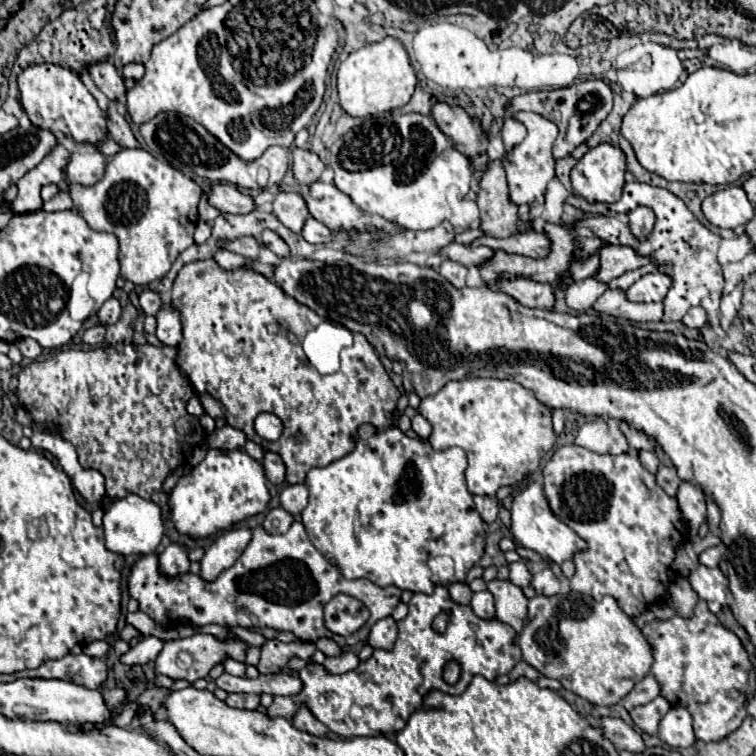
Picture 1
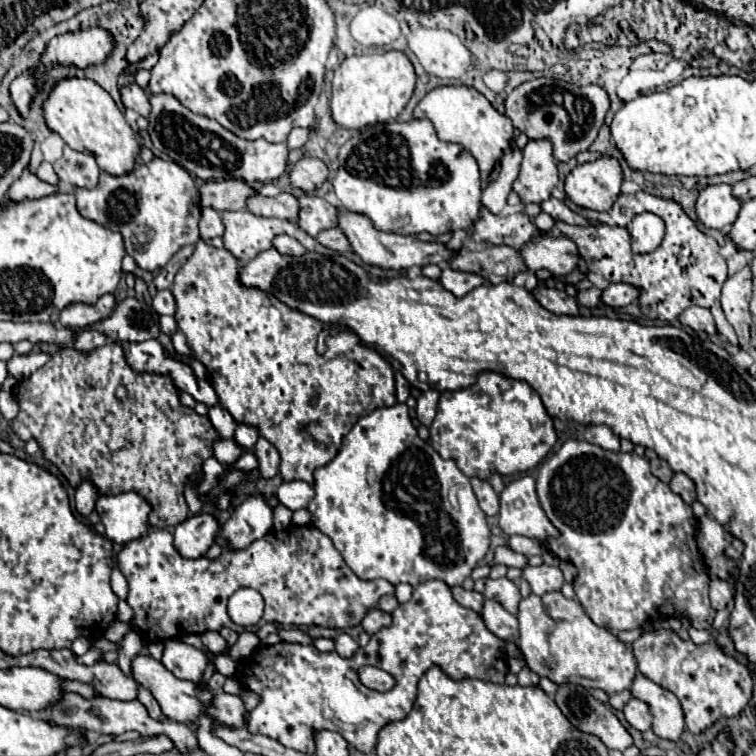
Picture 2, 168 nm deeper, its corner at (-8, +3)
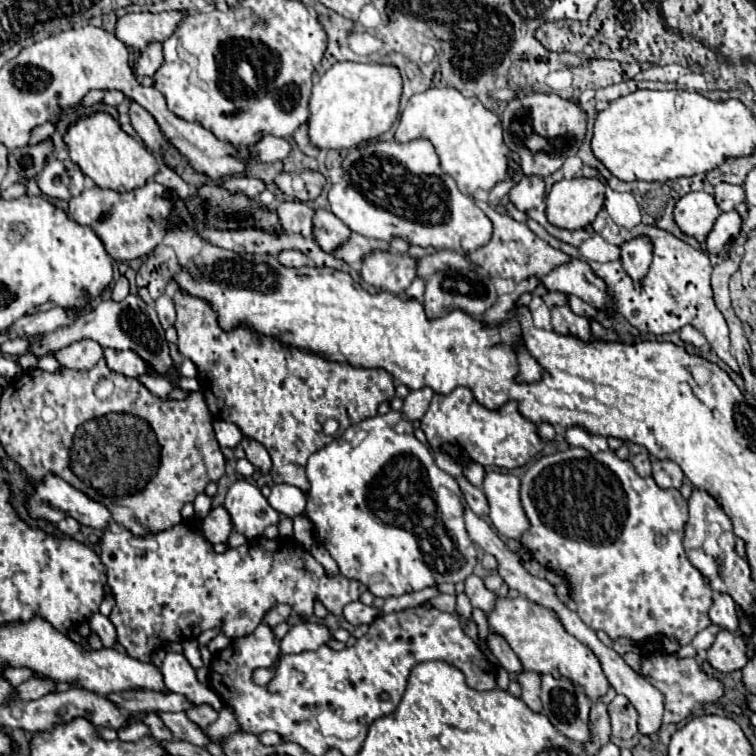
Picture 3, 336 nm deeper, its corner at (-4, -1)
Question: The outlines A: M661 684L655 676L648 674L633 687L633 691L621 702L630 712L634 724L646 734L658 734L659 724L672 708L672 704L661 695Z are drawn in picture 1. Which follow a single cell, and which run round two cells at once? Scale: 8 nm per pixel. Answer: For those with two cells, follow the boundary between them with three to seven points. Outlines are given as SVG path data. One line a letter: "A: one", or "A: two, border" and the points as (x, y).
A: two, border (660, 695), (646, 703), (633, 707), (629, 711)

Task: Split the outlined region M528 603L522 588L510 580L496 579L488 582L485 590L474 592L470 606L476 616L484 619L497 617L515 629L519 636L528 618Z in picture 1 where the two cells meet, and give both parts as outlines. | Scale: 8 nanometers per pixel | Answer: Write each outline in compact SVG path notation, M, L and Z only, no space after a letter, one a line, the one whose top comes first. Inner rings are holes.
M496 579L487 583L486 590L494 596L497 620L509 624L519 636L528 618L529 603L522 588L510 580Z
M489 590L474 592L470 606L476 616L484 619L496 618L494 596Z

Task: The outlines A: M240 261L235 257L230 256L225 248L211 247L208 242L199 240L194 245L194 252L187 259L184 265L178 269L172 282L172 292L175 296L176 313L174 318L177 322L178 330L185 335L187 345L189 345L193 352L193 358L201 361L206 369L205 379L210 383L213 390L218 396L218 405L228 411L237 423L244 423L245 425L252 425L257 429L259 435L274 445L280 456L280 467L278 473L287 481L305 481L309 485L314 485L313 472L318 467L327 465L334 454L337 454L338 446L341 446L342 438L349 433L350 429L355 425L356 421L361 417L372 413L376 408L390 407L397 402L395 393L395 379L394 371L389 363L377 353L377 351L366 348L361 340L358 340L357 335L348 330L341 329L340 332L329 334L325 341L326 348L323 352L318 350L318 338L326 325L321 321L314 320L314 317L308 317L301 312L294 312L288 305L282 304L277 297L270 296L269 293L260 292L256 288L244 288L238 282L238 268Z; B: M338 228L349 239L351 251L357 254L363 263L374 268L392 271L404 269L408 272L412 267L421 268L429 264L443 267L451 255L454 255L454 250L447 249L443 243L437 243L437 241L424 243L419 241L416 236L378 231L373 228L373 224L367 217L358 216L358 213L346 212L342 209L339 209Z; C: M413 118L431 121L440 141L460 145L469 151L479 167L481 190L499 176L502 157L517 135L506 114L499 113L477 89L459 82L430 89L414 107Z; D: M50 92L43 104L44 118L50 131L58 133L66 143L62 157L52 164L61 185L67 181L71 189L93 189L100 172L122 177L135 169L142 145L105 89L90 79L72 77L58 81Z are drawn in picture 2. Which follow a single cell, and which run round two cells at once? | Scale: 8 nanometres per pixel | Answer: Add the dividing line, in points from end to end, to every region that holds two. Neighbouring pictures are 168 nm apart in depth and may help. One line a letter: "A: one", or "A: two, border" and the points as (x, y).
A: one
B: one
C: one
D: two, border (66, 143), (70, 148), (81, 152), (88, 152), (94, 158), (100, 171)

